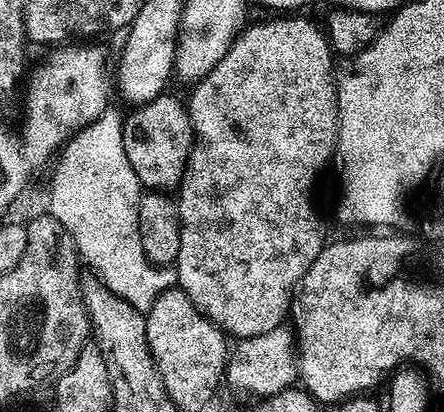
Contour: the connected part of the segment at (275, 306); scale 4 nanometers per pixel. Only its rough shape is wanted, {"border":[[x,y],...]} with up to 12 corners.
{"border":[[245,26],[186,100],[176,282],[237,340],[326,245],[334,52]]}

